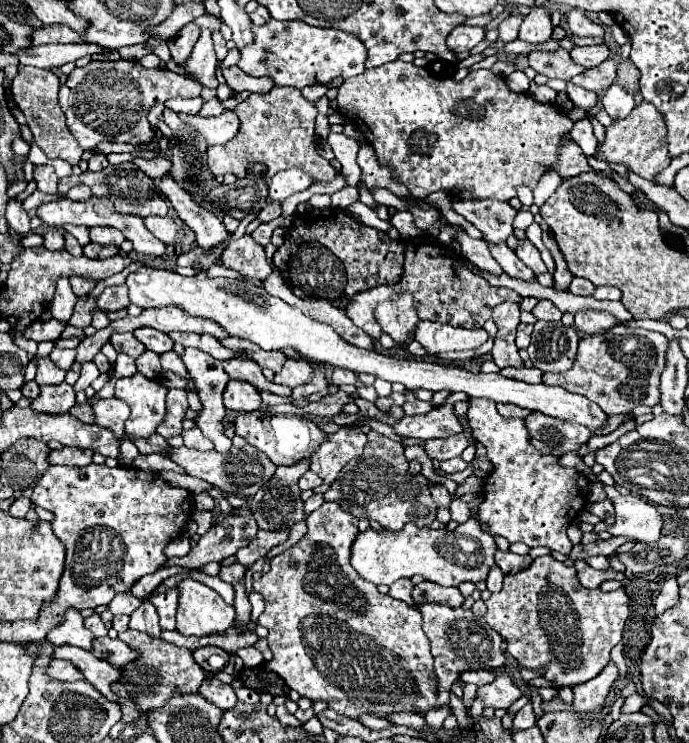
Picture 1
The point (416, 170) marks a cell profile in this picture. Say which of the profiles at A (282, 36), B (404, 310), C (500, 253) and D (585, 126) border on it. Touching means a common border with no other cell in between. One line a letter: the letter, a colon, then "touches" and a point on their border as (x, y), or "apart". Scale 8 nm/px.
A: touches (355, 75)
B: apart
C: apart
D: touches (580, 147)

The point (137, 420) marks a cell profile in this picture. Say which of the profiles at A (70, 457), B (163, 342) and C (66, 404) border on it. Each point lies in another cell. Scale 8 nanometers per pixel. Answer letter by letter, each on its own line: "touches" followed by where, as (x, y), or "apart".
A: apart
B: apart
C: apart

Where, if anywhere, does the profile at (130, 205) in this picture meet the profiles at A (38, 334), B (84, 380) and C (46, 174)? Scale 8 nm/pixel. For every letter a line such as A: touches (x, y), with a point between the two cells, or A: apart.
A: apart
B: apart
C: touches (56, 187)

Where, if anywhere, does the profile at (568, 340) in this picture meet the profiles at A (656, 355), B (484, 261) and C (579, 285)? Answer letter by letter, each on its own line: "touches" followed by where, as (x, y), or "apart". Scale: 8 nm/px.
A: touches (573, 361)
B: apart
C: apart

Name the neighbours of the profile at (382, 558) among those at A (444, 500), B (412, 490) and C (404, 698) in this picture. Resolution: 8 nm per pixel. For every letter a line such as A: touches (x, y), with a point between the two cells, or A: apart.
A: apart
B: touches (404, 526)
C: touches (353, 567)

